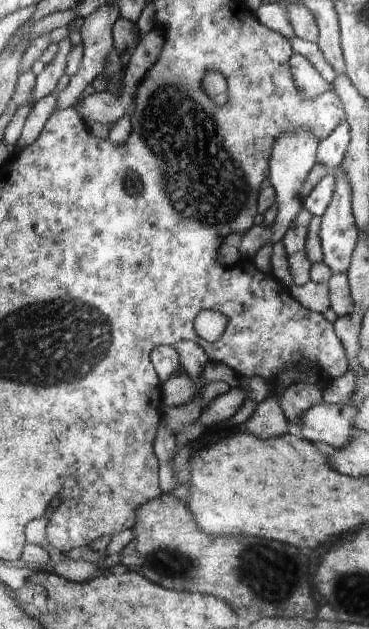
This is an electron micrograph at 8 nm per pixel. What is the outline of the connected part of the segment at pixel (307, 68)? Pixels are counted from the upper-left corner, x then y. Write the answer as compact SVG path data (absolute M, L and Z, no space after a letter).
M303 54L291 55L290 66L295 83L309 98L320 96L323 92L334 89L328 81L321 77L321 74Z

